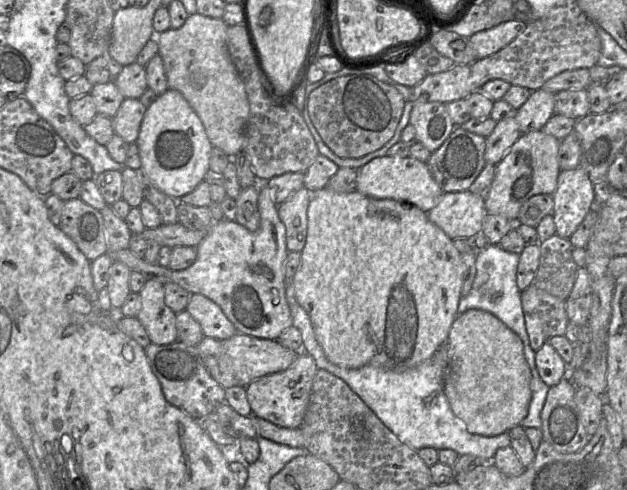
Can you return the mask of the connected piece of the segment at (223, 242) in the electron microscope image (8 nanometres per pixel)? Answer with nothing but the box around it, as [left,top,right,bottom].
[110,182,292,340]

